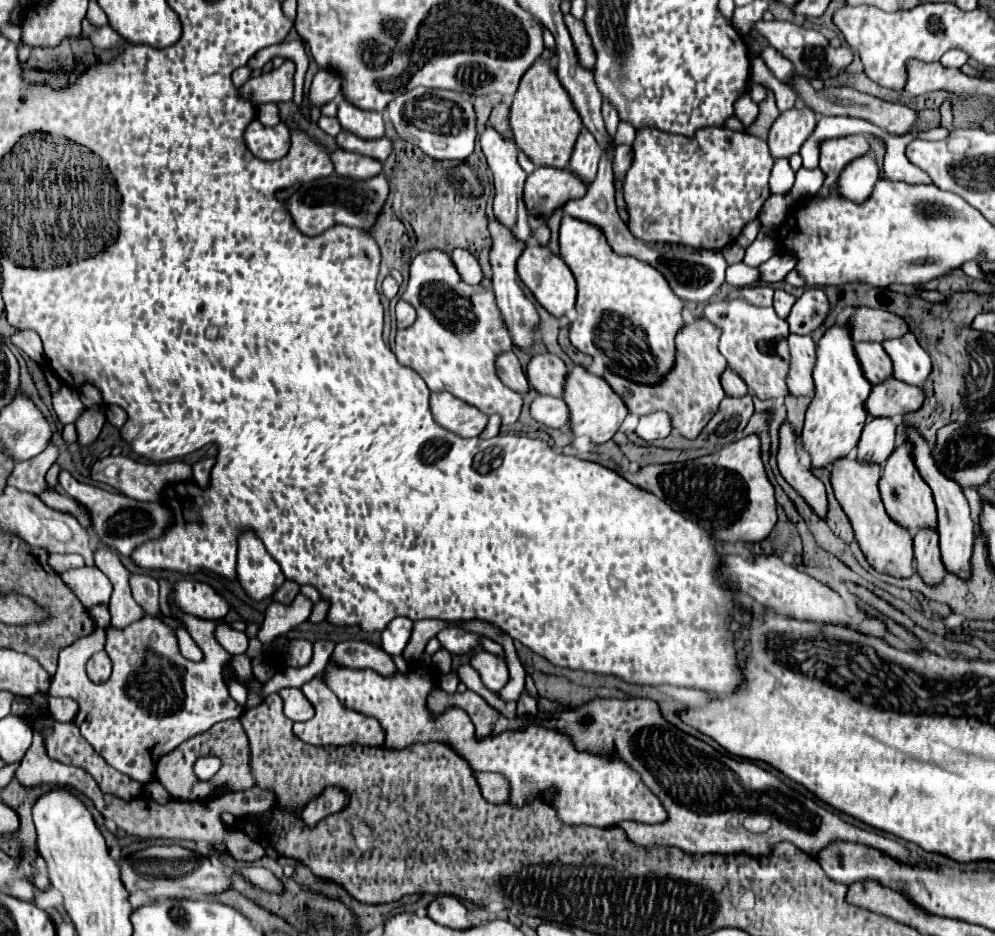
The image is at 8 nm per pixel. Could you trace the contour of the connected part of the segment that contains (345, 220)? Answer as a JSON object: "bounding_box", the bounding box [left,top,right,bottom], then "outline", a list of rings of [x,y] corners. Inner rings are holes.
{"bounding_box":[284,174,388,236],"outline":[[[330,174],[328,178],[318,178],[314,182],[302,184],[296,194],[284,200],[288,214],[294,220],[294,226],[308,236],[322,234],[326,228],[334,224],[346,224],[346,226],[356,226],[362,230],[370,230],[374,224],[376,216],[380,214],[380,208],[384,206],[384,200],[388,196],[388,182],[382,174],[356,182],[348,178],[340,178],[336,174]]]}

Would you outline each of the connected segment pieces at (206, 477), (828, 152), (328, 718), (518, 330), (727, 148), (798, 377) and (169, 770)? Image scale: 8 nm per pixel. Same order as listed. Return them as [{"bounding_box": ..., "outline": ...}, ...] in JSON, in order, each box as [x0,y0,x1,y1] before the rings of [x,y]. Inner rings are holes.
[{"bounding_box":[192,458,215,488],"outline":[[[207,458],[202,462],[196,462],[192,468],[194,468],[194,482],[200,486],[200,488],[208,488],[210,486],[210,468],[215,463],[214,458]]]},{"bounding_box":[820,136,868,196],"outline":[[[844,136],[844,138],[826,138],[820,142],[820,170],[826,174],[826,182],[820,188],[820,196],[832,188],[842,168],[852,162],[856,156],[868,152],[868,140],[864,136]]]},{"bounding_box":[296,678,384,746],"outline":[[[312,678],[310,682],[306,682],[302,688],[304,696],[310,700],[310,704],[314,706],[316,714],[310,720],[310,724],[304,728],[304,732],[296,730],[296,736],[300,740],[310,740],[322,746],[330,746],[330,744],[382,744],[384,742],[384,730],[380,728],[380,724],[376,724],[376,720],[360,716],[358,712],[352,712],[348,708],[344,708],[336,694],[332,690],[328,690],[328,686],[320,680],[320,678]]]},{"bounding_box":[488,218,538,348],"outline":[[[488,218],[488,232],[492,238],[492,246],[490,246],[490,266],[494,270],[494,278],[492,278],[492,288],[494,288],[494,296],[496,296],[496,304],[504,316],[504,322],[508,324],[508,330],[512,332],[512,342],[520,348],[526,348],[532,344],[532,330],[538,326],[538,314],[534,304],[524,296],[524,292],[520,290],[518,282],[518,274],[516,274],[516,260],[522,254],[522,250],[526,248],[526,244],[522,240],[518,240],[512,230],[508,226],[504,226],[498,218]]]},{"bounding_box":[624,126,772,250],"outline":[[[706,126],[698,130],[696,136],[688,138],[658,128],[640,128],[636,130],[632,150],[634,160],[624,178],[624,200],[630,216],[628,228],[640,240],[722,250],[738,238],[744,224],[758,216],[762,204],[770,196],[768,178],[772,170],[772,154],[764,140],[748,132]]]},{"bounding_box":[788,334,816,396],"outline":[[[790,334],[790,374],[788,374],[788,388],[794,396],[808,396],[814,392],[812,384],[812,368],[816,364],[816,346],[812,336]]]},{"bounding_box":[158,718,254,800],"outline":[[[236,718],[224,720],[224,722],[214,724],[204,734],[186,740],[180,748],[174,748],[172,752],[164,754],[158,760],[158,782],[176,800],[202,800],[204,796],[210,796],[214,792],[214,788],[218,788],[218,786],[228,786],[230,790],[248,790],[248,788],[254,786],[252,774],[250,774],[250,768],[248,768],[248,756],[250,756],[248,738],[242,730],[240,720],[236,720]],[[202,756],[216,756],[216,758],[222,760],[220,770],[208,782],[198,780],[198,776],[194,774],[194,762]]]}]

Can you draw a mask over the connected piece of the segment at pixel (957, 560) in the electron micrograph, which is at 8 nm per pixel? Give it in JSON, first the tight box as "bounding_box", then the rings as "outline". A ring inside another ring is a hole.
{"bounding_box":[908,428,976,578],"outline":[[[908,428],[908,440],[912,440],[912,444],[914,444],[916,468],[922,474],[922,478],[926,480],[926,484],[932,488],[932,494],[934,494],[934,502],[936,502],[936,510],[938,510],[938,532],[940,532],[942,562],[950,572],[956,572],[958,576],[966,578],[968,570],[970,570],[970,554],[972,554],[974,526],[976,524],[970,516],[970,508],[968,508],[968,502],[964,498],[964,492],[956,482],[952,482],[942,472],[938,472],[938,468],[932,460],[932,454],[930,454],[930,446],[926,446],[926,440],[914,428]]]}

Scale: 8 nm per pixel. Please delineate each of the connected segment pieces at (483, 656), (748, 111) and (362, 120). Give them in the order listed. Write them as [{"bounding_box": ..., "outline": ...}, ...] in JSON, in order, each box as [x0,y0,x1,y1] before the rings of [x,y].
[{"bounding_box":[470,650,508,692],"outline":[[[480,650],[472,654],[470,666],[480,674],[484,686],[490,688],[492,692],[500,692],[508,682],[508,666],[502,656]]]},{"bounding_box":[734,94,758,128],"outline":[[[742,94],[734,104],[734,116],[748,128],[758,116],[758,104],[750,98],[750,94]]]},{"bounding_box":[338,100,384,140],"outline":[[[340,100],[338,104],[338,122],[342,130],[364,140],[378,140],[384,136],[384,118],[380,112],[356,110],[356,106],[346,100]]]}]

